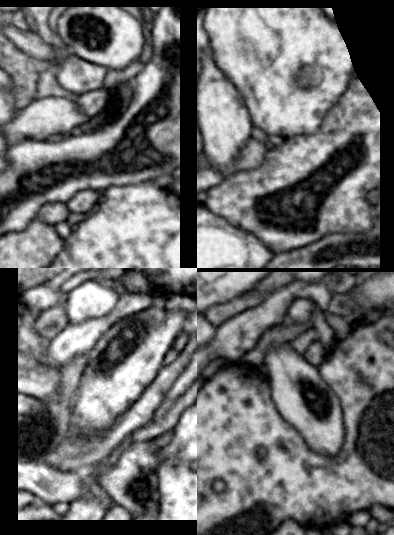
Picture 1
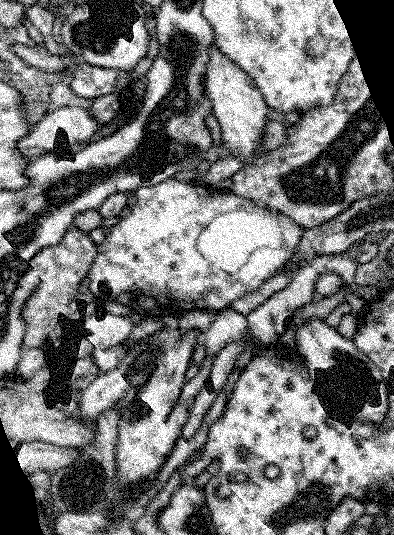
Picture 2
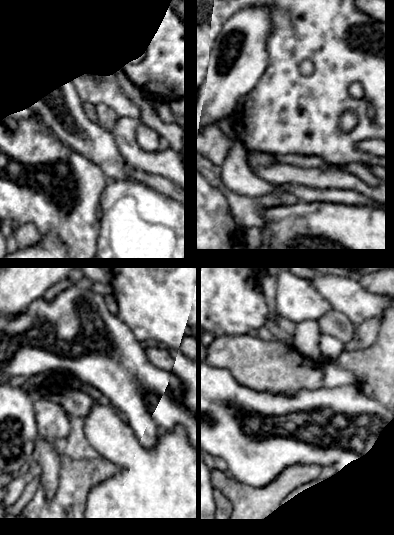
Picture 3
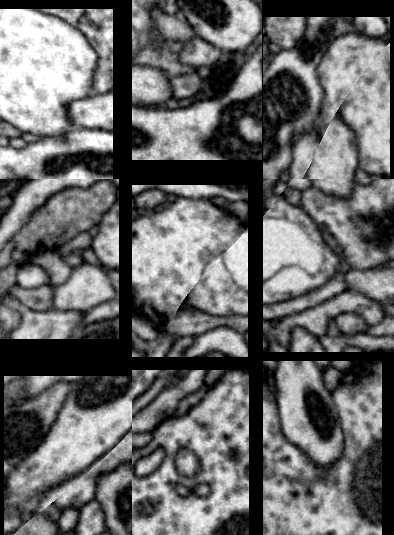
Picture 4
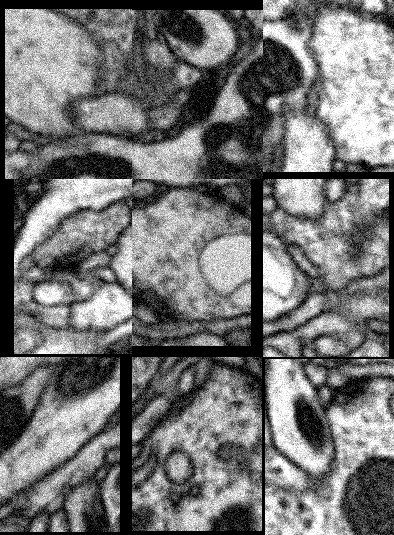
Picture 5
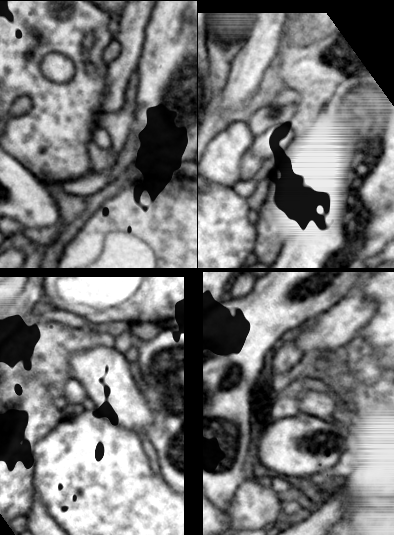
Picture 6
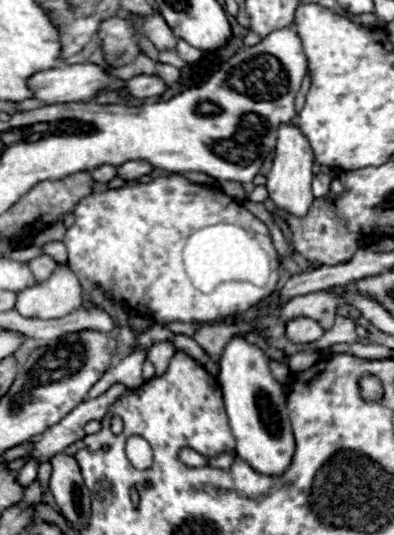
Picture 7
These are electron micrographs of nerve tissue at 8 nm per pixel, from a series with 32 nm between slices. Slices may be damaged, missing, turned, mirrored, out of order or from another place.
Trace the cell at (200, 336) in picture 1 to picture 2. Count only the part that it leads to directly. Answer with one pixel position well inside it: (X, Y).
(231, 326)

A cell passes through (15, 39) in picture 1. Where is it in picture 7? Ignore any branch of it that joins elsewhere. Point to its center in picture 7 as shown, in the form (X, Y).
(160, 34)

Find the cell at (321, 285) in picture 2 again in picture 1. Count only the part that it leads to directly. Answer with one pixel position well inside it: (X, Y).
(300, 312)

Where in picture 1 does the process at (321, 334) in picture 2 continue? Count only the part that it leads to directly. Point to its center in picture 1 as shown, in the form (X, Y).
(303, 399)

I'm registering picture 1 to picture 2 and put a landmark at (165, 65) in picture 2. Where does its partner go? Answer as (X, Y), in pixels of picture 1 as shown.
(155, 70)

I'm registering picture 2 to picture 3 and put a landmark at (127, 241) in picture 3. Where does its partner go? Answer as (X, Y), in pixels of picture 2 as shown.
(240, 228)

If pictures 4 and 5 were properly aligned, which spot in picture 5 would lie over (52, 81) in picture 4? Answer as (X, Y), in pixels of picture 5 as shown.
(63, 80)

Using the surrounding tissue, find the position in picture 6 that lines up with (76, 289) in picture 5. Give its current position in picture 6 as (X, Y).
(258, 157)

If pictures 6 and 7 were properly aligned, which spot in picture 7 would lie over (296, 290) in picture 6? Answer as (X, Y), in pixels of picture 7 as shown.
(90, 133)

